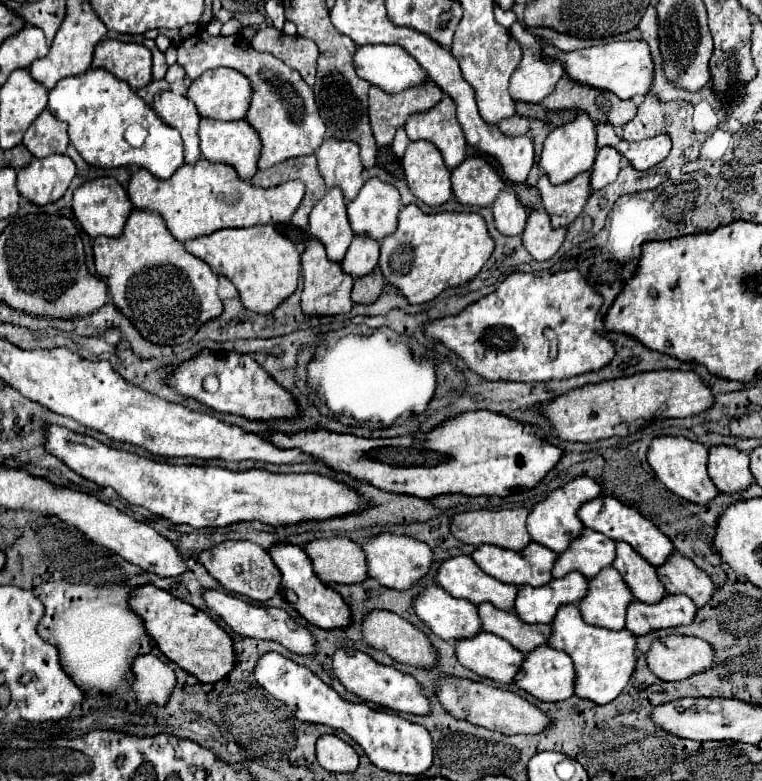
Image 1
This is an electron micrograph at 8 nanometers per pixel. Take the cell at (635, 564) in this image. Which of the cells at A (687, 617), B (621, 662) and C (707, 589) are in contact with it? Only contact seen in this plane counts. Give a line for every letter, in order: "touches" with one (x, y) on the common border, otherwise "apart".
A: touches (650, 603)
B: apart
C: touches (661, 580)

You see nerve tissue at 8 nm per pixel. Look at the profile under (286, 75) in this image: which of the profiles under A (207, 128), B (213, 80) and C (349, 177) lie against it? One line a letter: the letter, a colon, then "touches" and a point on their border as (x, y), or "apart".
A: touches (259, 140)
B: touches (237, 71)
C: touches (320, 145)

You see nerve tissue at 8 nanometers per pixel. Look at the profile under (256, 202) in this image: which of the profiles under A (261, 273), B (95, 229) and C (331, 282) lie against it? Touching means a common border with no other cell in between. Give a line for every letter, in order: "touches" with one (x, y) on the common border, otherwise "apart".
A: touches (220, 229)
B: touches (129, 198)
C: apart

